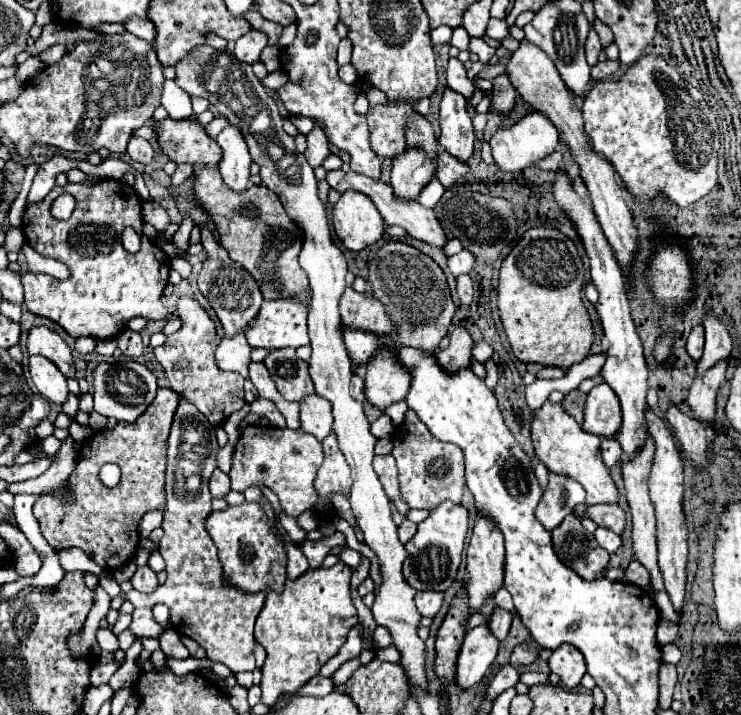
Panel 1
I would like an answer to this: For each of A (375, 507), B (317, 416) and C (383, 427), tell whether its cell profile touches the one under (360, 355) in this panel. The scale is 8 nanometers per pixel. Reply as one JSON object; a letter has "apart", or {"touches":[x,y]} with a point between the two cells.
{"A":{"touches":[346,348]},"B":"apart","C":"apart"}

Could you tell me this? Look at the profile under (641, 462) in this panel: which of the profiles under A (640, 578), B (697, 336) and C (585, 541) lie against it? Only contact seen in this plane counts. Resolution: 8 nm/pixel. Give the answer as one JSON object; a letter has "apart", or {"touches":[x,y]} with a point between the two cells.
{"A":{"touches":[644,567]},"B":"apart","C":"apart"}

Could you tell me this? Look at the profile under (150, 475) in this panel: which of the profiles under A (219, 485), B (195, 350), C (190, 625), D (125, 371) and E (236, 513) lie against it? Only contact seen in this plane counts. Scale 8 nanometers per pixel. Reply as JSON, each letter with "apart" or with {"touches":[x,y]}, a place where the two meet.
{"A":"apart","B":{"touches":[175,391]},"C":{"touches":[166,454]},"D":{"touches":[144,412]},"E":"apart"}

